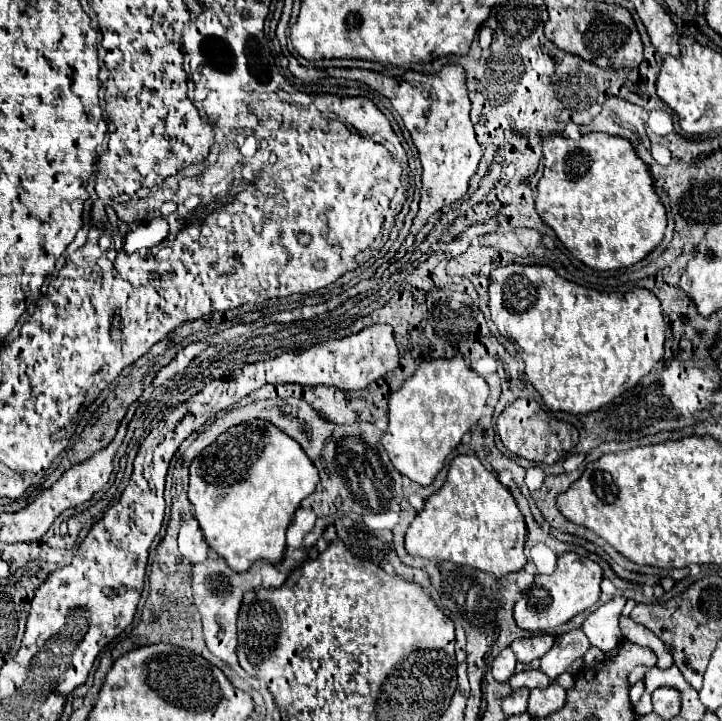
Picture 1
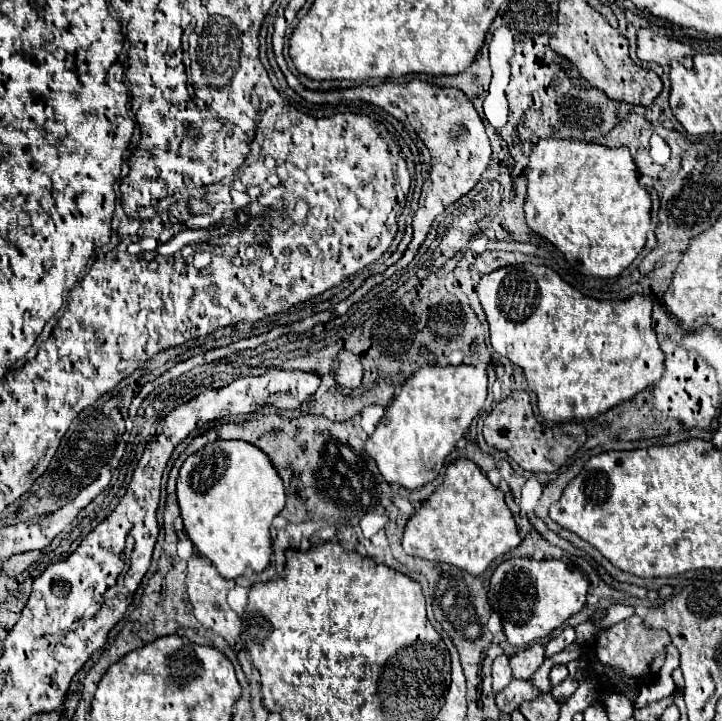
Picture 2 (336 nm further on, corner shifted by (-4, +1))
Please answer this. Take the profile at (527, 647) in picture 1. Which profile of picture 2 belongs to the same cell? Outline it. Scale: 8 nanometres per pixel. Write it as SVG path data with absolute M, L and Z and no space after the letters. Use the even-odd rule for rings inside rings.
M539 643L529 645L527 649L517 651L517 653L511 657L513 677L515 677L515 679L531 679L531 675L541 667L543 661L545 661L545 649L543 649L543 645L539 645Z

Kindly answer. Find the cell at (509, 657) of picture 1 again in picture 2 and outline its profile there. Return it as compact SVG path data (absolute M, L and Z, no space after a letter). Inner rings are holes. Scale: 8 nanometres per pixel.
M505 655L497 657L497 659L493 661L493 671L491 671L491 675L493 675L493 691L497 693L497 691L505 689L505 687L509 685L509 681L513 679L511 667L509 667L509 657L505 657Z

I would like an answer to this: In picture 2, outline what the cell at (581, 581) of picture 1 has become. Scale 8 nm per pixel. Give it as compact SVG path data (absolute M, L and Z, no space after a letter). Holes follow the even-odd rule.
M505 559L491 575L487 599L495 613L499 613L507 641L515 647L525 647L535 639L547 637L553 629L563 625L571 615L585 607L585 595L589 591L587 577L563 559Z

